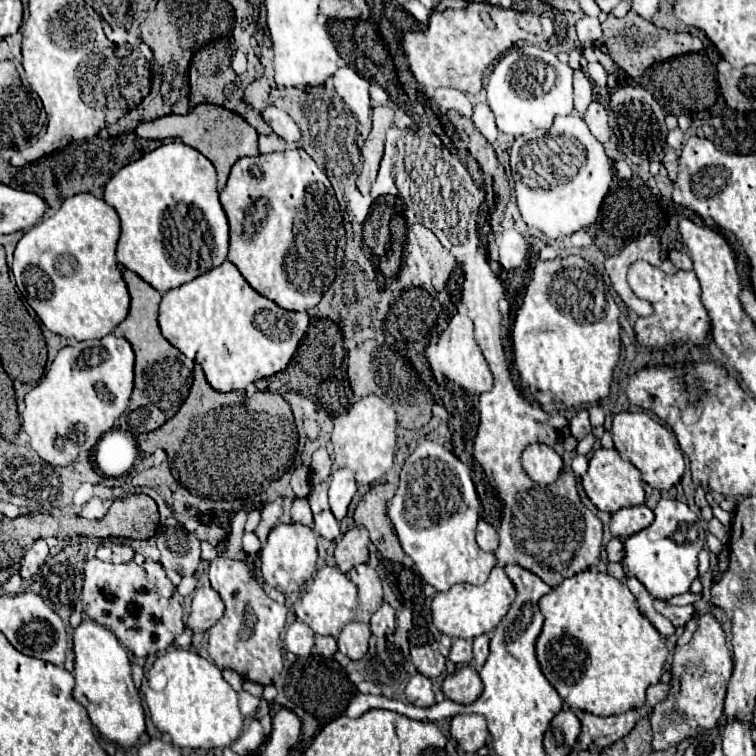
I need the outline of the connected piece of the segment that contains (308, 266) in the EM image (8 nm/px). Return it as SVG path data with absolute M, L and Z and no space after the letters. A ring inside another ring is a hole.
M303 148L261 154L255 158L239 158L231 168L229 182L219 198L231 228L229 260L241 270L243 278L259 294L265 294L285 310L305 312L317 306L335 280L337 252L341 262L345 246L345 228L331 182L325 178L325 172L315 164L315 160Z

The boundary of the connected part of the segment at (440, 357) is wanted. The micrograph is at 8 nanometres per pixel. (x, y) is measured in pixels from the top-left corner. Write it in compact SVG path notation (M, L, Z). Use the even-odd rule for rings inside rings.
M455 314L449 320L449 326L441 332L437 344L427 346L425 358L429 360L433 370L439 370L445 378L453 380L455 384L459 384L463 390L471 394L483 394L493 388L493 376L489 374L489 366L473 338L473 322L467 314Z

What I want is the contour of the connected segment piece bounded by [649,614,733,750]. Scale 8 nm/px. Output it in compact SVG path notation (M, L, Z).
M713 614L699 616L691 640L685 646L675 648L671 672L679 680L679 690L675 690L671 698L667 698L661 706L655 706L649 714L653 750L667 750L689 736L697 736L699 730L715 728L723 716L723 700L727 682L733 674L733 660L727 650L723 626L713 618Z

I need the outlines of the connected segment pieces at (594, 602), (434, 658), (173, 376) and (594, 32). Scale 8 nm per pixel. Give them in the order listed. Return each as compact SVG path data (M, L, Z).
M595 570L579 572L565 578L557 588L545 594L539 600L539 610L545 616L545 622L535 642L535 654L541 672L571 710L609 716L629 712L645 704L645 690L659 682L669 650L665 648L661 634L657 634L653 624L637 610L633 594L621 580Z
M429 644L412 646L410 657L417 672L421 672L431 680L445 672L445 658L439 652L435 652Z
M123 270L123 278L131 294L131 310L129 316L113 330L113 334L127 338L133 346L135 390L131 394L131 404L119 418L119 426L131 432L133 436L139 436L157 430L161 424L165 424L169 418L177 414L193 384L193 360L189 360L175 346L171 346L159 330L157 310L163 296L131 270Z
M583 16L575 22L575 30L577 30L577 38L579 42L589 48L595 44L595 40L601 36L601 24L597 18L591 18L591 16Z

